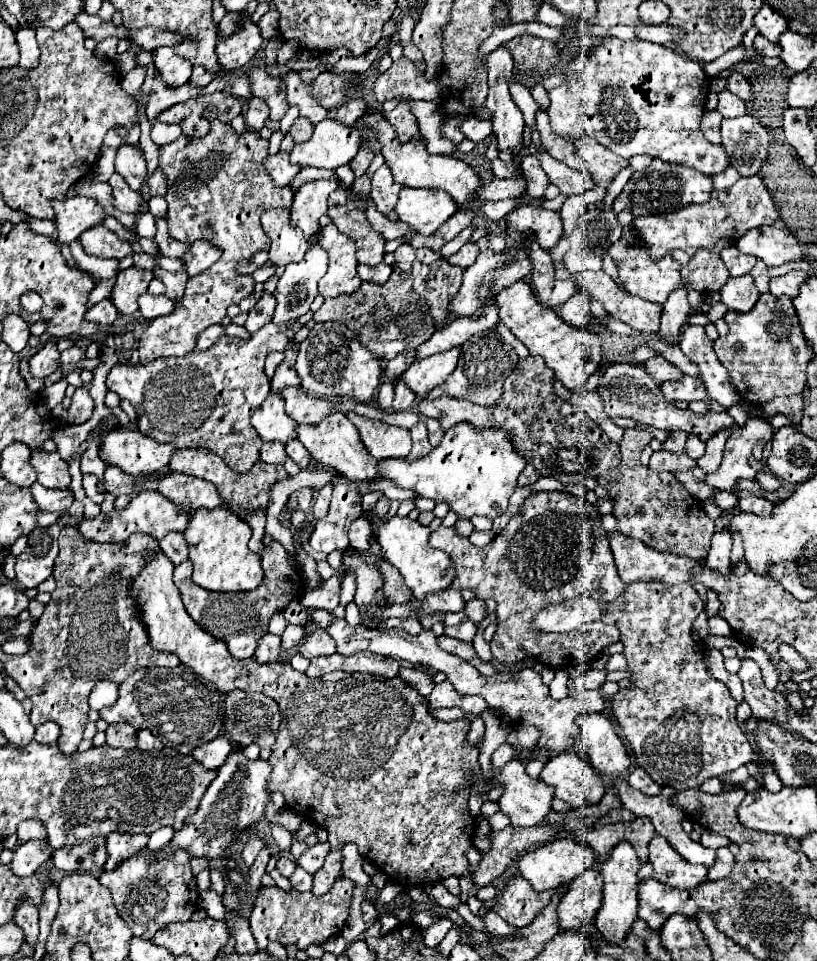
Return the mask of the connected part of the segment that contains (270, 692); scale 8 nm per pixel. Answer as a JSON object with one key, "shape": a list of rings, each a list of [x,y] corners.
{"shape":[[[148,553],[148,565],[134,579],[130,589],[130,593],[138,599],[138,607],[142,609],[142,621],[150,635],[150,643],[158,651],[178,655],[182,665],[190,667],[202,679],[214,683],[220,691],[258,691],[278,703],[282,725],[268,759],[272,765],[270,793],[282,793],[286,809],[328,831],[330,853],[324,867],[314,875],[312,891],[316,895],[324,895],[334,885],[342,865],[340,847],[348,841],[356,843],[362,857],[366,857],[402,887],[432,885],[452,875],[468,875],[466,849],[472,845],[476,821],[468,813],[470,783],[464,779],[464,773],[480,767],[478,749],[466,745],[470,721],[438,721],[430,715],[426,697],[422,697],[400,677],[382,679],[374,675],[334,671],[330,675],[310,679],[304,673],[298,673],[288,661],[258,663],[256,657],[236,659],[228,653],[224,641],[218,641],[200,629],[186,613],[180,591],[172,581],[172,573],[174,565],[164,553]]]}

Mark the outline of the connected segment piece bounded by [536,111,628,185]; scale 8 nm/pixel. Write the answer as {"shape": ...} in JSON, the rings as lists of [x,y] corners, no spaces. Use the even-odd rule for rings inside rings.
{"shape":[[[546,111],[536,113],[536,127],[542,139],[544,149],[564,165],[576,169],[576,171],[586,171],[594,179],[594,183],[608,185],[622,167],[628,165],[626,159],[616,157],[612,151],[604,149],[596,139],[586,137],[586,139],[564,139],[556,137],[548,125],[548,115]]]}

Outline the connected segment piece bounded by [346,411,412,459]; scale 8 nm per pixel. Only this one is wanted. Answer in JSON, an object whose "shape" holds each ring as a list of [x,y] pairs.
{"shape":[[[348,411],[346,417],[356,425],[360,431],[362,443],[368,449],[368,453],[374,459],[384,459],[384,457],[406,457],[412,449],[410,443],[410,433],[408,429],[388,425],[378,419],[368,419],[362,415],[356,415],[354,411]]]}

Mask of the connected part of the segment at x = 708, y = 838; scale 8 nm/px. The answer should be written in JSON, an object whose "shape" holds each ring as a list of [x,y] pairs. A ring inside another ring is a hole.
{"shape":[[[706,829],[706,831],[702,833],[700,843],[702,843],[704,847],[708,847],[708,849],[718,849],[718,847],[722,847],[722,845],[728,845],[730,841],[728,841],[728,837],[718,835],[718,833],[714,833],[714,831],[708,831],[708,829]]]}

